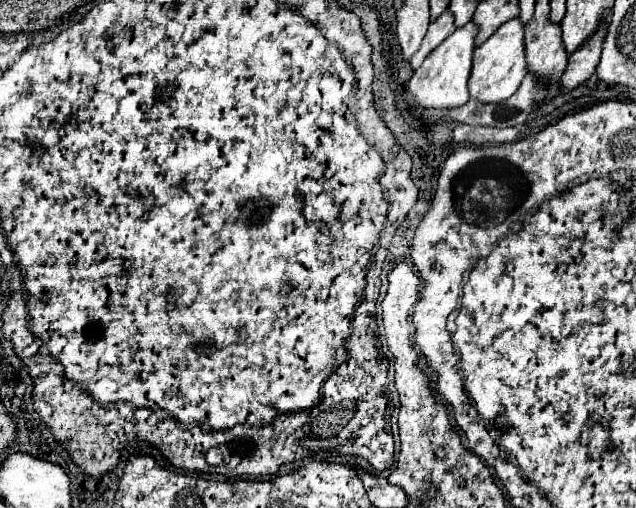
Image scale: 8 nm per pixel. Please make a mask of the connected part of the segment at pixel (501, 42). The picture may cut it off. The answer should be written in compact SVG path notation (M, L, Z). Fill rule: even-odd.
M510 20L502 24L494 36L490 36L482 46L474 50L472 60L472 76L470 76L470 98L480 102L503 102L508 99L520 86L526 76L526 56L524 56L524 24Z

